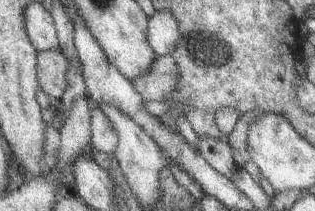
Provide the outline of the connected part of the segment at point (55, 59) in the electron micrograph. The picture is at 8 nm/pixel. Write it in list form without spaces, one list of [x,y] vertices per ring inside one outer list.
[[[48,50],[40,52],[40,85],[51,98],[62,100],[69,88],[69,70],[71,62],[62,51]]]

